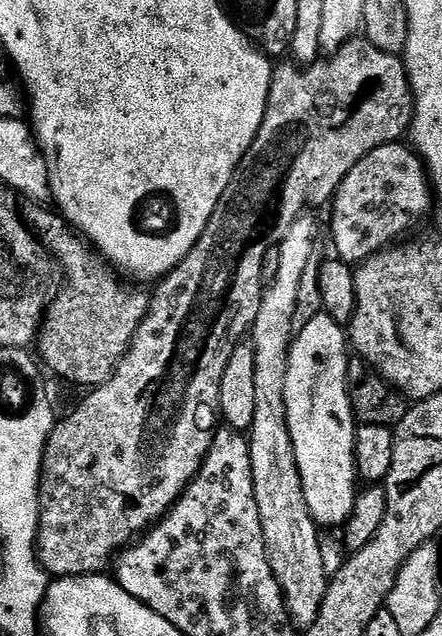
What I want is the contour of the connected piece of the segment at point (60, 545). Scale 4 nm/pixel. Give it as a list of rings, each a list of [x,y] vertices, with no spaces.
[[[357,35],[352,38],[351,41],[347,41],[341,49],[337,49],[335,53],[325,56],[323,59],[317,59],[312,62],[311,65],[305,65],[301,67],[299,64],[291,63],[292,65],[279,65],[277,64],[272,71],[272,82],[270,83],[270,91],[268,92],[268,102],[266,103],[266,115],[262,119],[262,127],[258,127],[258,135],[254,135],[254,143],[250,143],[250,147],[246,151],[246,155],[238,163],[238,167],[234,171],[234,175],[230,179],[230,183],[226,187],[226,191],[222,195],[222,199],[218,199],[218,207],[214,207],[214,215],[210,215],[210,223],[206,223],[206,231],[202,231],[202,239],[198,239],[198,243],[194,243],[194,247],[190,251],[190,255],[186,255],[186,259],[182,259],[182,263],[176,266],[167,277],[163,278],[155,286],[156,294],[153,292],[150,297],[150,304],[148,307],[148,314],[142,319],[142,323],[138,327],[138,331],[134,335],[134,339],[128,345],[126,355],[116,365],[115,371],[112,372],[112,377],[108,381],[103,381],[102,384],[95,386],[91,390],[92,393],[68,418],[57,420],[54,428],[52,428],[52,434],[48,437],[48,443],[44,447],[44,465],[40,469],[40,526],[36,532],[36,558],[39,559],[40,565],[43,567],[44,572],[51,575],[53,578],[57,577],[85,577],[88,573],[100,573],[101,571],[113,564],[114,558],[121,551],[128,548],[133,544],[145,531],[152,528],[177,501],[180,500],[180,496],[184,494],[184,490],[188,488],[188,484],[194,480],[198,475],[198,471],[202,467],[202,463],[206,459],[206,455],[210,451],[212,446],[213,436],[218,428],[218,410],[220,404],[218,403],[218,391],[222,387],[222,374],[226,371],[226,363],[230,363],[230,355],[234,355],[234,351],[240,344],[249,336],[254,319],[258,315],[258,307],[260,306],[260,298],[264,296],[264,290],[266,283],[262,279],[262,263],[266,259],[266,251],[277,248],[280,244],[280,240],[286,235],[286,231],[290,231],[290,223],[294,223],[294,219],[300,217],[300,214],[305,212],[306,206],[304,205],[309,201],[310,204],[327,206],[331,202],[332,198],[336,196],[338,187],[346,179],[346,175],[350,171],[354,171],[354,167],[358,163],[362,163],[362,159],[366,159],[366,155],[370,155],[370,151],[374,151],[378,147],[383,145],[395,145],[401,140],[400,137],[409,132],[412,127],[412,106],[414,104],[412,100],[412,84],[408,81],[408,73],[404,69],[403,60],[395,53],[387,53],[386,51],[379,50],[378,47],[371,45],[363,36]]]

